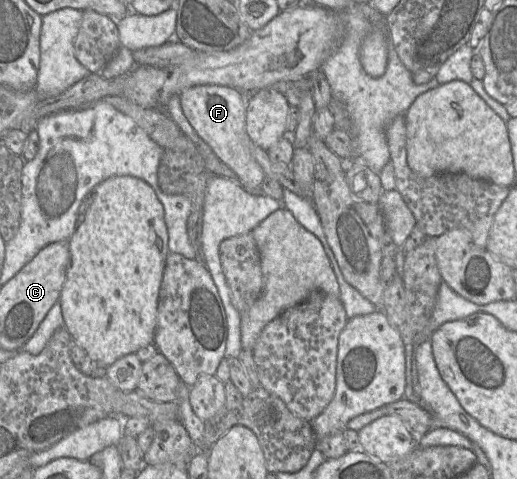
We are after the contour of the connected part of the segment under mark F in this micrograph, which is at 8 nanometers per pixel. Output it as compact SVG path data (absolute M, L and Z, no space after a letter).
M197 85L179 94L183 113L196 133L214 154L248 187L260 187L265 174L250 151L251 140L246 132L246 99L238 89L220 85Z

